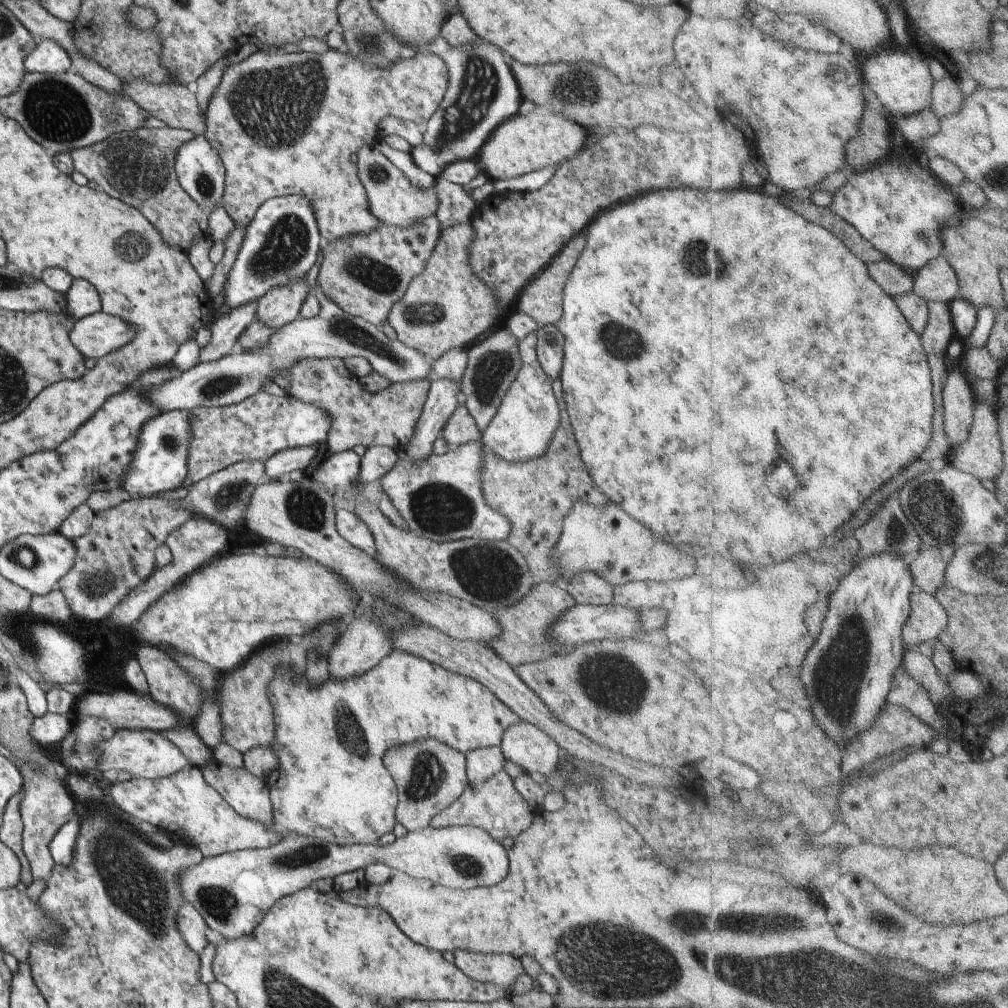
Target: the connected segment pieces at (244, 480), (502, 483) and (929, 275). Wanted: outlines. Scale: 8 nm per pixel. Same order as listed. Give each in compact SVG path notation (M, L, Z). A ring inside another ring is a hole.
M260 460L238 462L195 482L188 490L186 497L181 499L180 504L186 510L190 510L194 517L208 518L224 526L226 530L233 531L238 524L243 524L242 520L244 520L252 492L266 480L266 462L260 462Z
M566 409L561 410L558 424L548 450L540 458L532 458L520 464L506 462L480 441L480 452L484 454L484 464L480 470L482 494L492 510L500 512L510 521L511 530L507 541L524 556L534 579L550 583L554 580L560 583L564 581L564 578L555 578L553 575L556 562L550 552L560 542L562 528L572 506L578 500L584 500L590 506L602 508L600 502L606 502L604 494L598 490L598 486L594 486L594 481L580 458L580 450Z
M944 255L928 263L915 276L916 292L929 301L954 302L962 298L958 273Z

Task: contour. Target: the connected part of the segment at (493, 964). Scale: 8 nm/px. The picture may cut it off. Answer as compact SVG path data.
M456 950L450 958L474 982L496 984L508 994L520 976L528 976L533 980L520 964L520 960L508 954L474 954Z

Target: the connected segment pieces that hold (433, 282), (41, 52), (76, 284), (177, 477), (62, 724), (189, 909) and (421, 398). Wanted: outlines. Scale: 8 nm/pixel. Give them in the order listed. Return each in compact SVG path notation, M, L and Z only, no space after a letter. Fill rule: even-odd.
M456 224L452 228L439 228L436 246L428 258L428 264L422 274L418 274L404 296L394 302L389 311L387 323L394 328L397 338L412 350L421 352L431 361L444 350L444 346L463 347L476 342L480 334L495 328L498 314L498 298L494 290L476 278L470 266L470 244L474 240L474 228L471 224ZM420 346L420 350L416 349Z
M42 40L24 59L25 70L31 73L60 74L72 70L68 52L50 40Z
M74 278L66 297L68 314L77 321L102 311L100 294L84 278Z
M192 409L164 412L140 426L136 450L132 452L132 460L124 470L124 480L120 482L122 489L131 496L154 498L161 493L184 488L188 476L188 446L192 440L192 428L188 422L190 412Z
M47 711L41 717L35 717L29 730L29 736L39 745L57 744L66 738L74 725L75 721L67 714Z
M186 902L178 908L176 928L182 934L182 938L190 950L201 953L208 946L206 930L210 926L206 924L202 914L190 902Z
M333 358L300 360L283 375L290 380L287 391L290 397L316 404L330 414L332 424L324 442L330 455L354 448L356 444L367 449L370 446L388 446L402 453L416 430L416 422L423 413L431 385L429 380L406 381L370 394L362 388L361 379Z

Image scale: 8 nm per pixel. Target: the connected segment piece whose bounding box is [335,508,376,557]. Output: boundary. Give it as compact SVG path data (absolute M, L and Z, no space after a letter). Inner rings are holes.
M340 508L336 510L335 525L338 534L346 542L362 550L364 554L376 557L376 541L362 518L355 516L354 513L345 508Z

